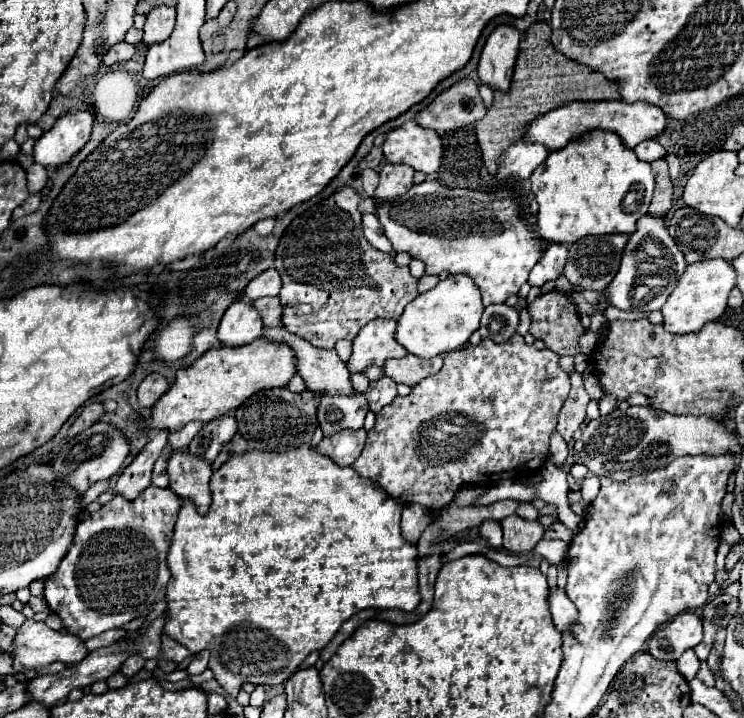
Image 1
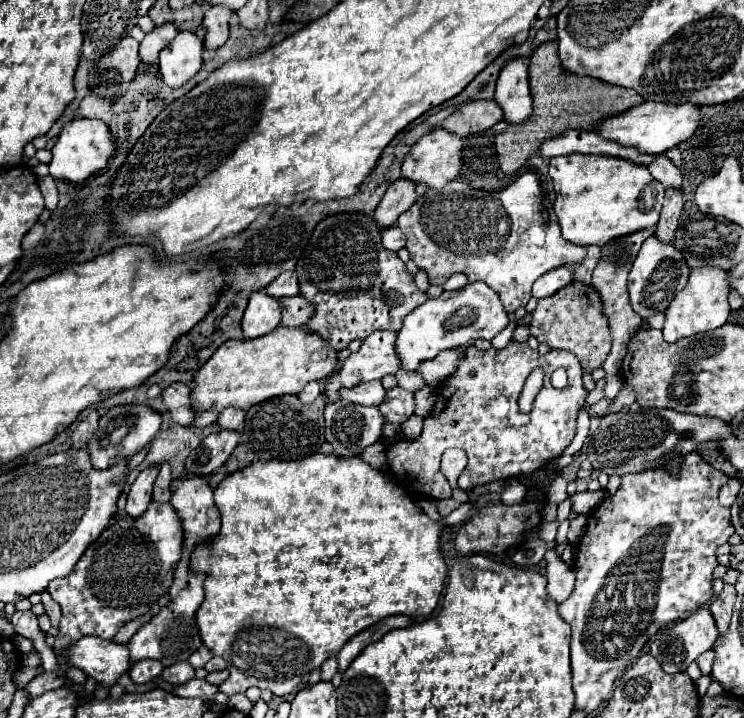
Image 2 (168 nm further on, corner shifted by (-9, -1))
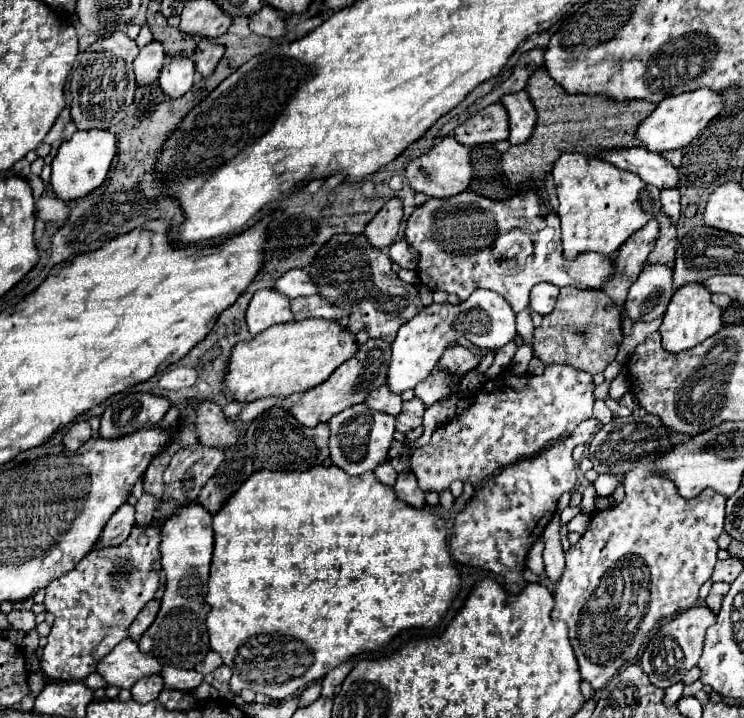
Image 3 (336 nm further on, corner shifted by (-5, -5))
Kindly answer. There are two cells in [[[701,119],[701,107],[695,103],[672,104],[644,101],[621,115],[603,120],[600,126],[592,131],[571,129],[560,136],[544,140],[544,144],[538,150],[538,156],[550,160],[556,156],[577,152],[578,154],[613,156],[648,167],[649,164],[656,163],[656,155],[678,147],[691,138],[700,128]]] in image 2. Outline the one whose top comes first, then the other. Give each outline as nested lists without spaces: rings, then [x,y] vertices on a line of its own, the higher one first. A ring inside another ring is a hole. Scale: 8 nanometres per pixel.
[[[644,101],[621,115],[603,120],[593,131],[608,140],[636,148],[639,152],[660,155],[691,138],[700,128],[701,119],[701,107],[695,103],[672,104]]]
[[[571,129],[554,136],[552,139],[544,140],[544,144],[538,150],[538,156],[545,159],[553,159],[577,152],[578,154],[613,156],[624,160],[630,160],[634,164],[648,167],[656,163],[656,155],[639,152],[636,148],[628,147],[614,140],[601,137],[593,130]]]

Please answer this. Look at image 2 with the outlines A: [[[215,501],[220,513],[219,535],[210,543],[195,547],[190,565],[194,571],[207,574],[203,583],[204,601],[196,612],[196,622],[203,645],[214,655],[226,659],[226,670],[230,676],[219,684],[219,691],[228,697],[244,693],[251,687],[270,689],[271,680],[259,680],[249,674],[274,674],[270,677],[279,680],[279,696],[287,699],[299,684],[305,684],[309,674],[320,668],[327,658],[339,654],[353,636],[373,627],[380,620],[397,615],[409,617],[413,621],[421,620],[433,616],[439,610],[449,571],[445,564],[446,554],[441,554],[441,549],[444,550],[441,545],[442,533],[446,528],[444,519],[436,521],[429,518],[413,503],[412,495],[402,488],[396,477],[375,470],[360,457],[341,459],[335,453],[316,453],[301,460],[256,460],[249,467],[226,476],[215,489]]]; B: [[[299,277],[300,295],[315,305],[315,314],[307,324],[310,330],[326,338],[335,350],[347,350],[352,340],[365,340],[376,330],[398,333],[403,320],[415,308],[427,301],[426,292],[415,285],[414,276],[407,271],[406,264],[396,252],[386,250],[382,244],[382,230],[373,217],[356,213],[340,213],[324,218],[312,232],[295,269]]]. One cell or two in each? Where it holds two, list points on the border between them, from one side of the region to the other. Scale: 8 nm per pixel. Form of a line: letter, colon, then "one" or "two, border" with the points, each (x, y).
A: one
B: one

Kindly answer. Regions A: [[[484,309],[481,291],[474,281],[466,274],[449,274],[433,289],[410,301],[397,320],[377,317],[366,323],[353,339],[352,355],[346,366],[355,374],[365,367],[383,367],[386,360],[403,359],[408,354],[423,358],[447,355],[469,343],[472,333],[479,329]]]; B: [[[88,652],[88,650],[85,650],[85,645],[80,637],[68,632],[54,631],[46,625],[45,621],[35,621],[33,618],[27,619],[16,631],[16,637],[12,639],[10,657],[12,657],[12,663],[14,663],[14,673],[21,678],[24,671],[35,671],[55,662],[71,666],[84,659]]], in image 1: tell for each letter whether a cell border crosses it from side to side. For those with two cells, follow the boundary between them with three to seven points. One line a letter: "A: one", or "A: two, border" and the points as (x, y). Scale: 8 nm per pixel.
A: two, border (397, 319), (395, 338), (409, 353)
B: one

